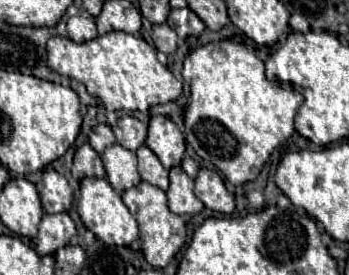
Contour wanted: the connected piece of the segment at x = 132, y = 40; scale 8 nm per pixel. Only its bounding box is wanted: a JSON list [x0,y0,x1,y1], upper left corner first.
[46,32,182,112]

